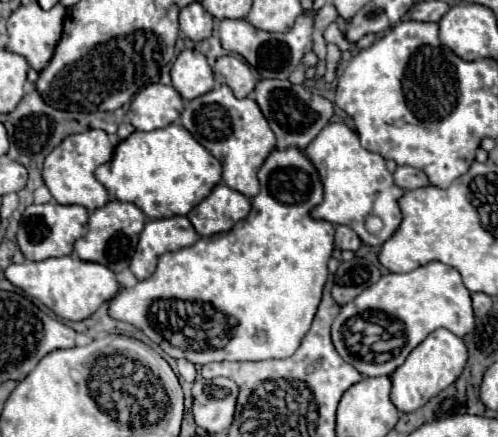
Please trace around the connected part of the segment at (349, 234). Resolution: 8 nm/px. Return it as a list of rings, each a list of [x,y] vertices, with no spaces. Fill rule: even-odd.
[[[338,225],[336,227],[336,247],[338,249],[350,249],[350,251],[358,251],[360,249],[360,245],[362,245],[362,241],[360,241],[360,237],[350,229],[350,227],[344,227],[344,225]]]

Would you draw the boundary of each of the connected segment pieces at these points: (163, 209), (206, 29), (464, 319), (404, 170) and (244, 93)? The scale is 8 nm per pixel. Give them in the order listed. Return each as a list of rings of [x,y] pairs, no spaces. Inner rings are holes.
[[[172,123],[148,133],[134,131],[116,147],[112,161],[96,169],[96,179],[108,189],[112,199],[138,205],[148,219],[164,219],[188,215],[198,201],[206,199],[222,179],[222,165],[186,127]]]
[[[190,3],[180,11],[180,31],[192,41],[204,41],[212,35],[212,15],[200,3]]]
[[[428,263],[422,265],[410,273],[398,275],[398,273],[386,273],[380,277],[378,283],[374,283],[370,289],[362,291],[356,299],[354,299],[354,307],[356,311],[352,311],[352,301],[348,305],[342,307],[342,311],[338,313],[338,317],[334,319],[332,325],[332,341],[336,345],[336,351],[344,357],[344,361],[349,362],[356,367],[360,373],[364,373],[366,377],[378,377],[378,375],[390,375],[396,367],[400,367],[404,363],[404,359],[408,357],[408,353],[422,343],[428,333],[444,327],[448,331],[452,331],[458,337],[468,335],[474,329],[474,311],[472,311],[472,301],[470,301],[470,291],[464,287],[460,273],[454,267],[448,267],[444,263]],[[368,309],[384,309],[388,315],[398,317],[400,321],[404,321],[404,333],[406,333],[406,345],[400,351],[400,355],[392,357],[390,361],[384,363],[362,363],[358,356],[353,356],[343,340],[341,325],[344,325],[346,317],[356,317],[362,311]]]
[[[398,167],[394,173],[394,181],[396,181],[396,185],[400,185],[406,191],[430,185],[426,173],[422,173],[420,169],[414,169],[414,167]]]
[[[226,55],[216,61],[214,79],[222,85],[228,85],[238,99],[252,95],[256,85],[256,77],[252,75],[250,65],[244,59],[238,59],[234,55]]]

